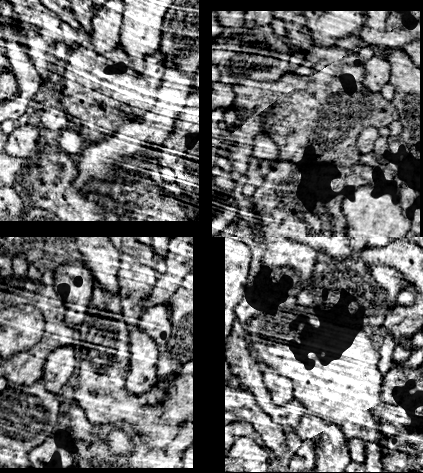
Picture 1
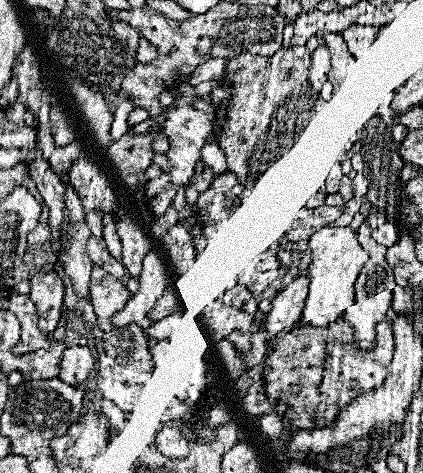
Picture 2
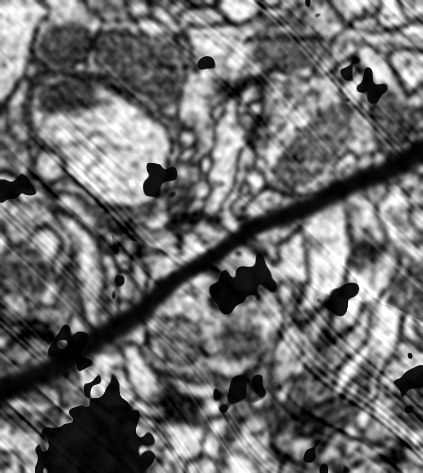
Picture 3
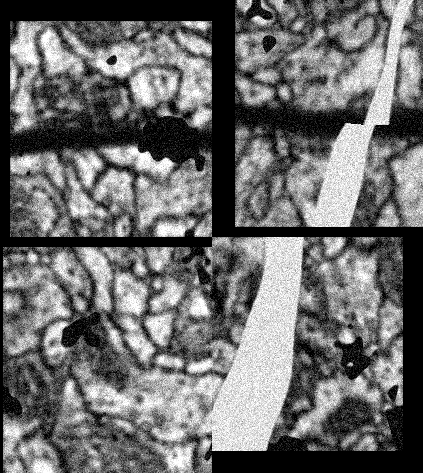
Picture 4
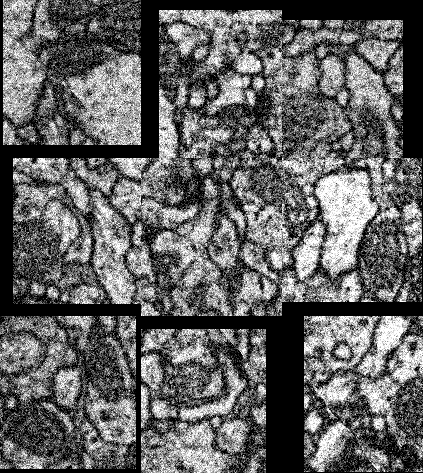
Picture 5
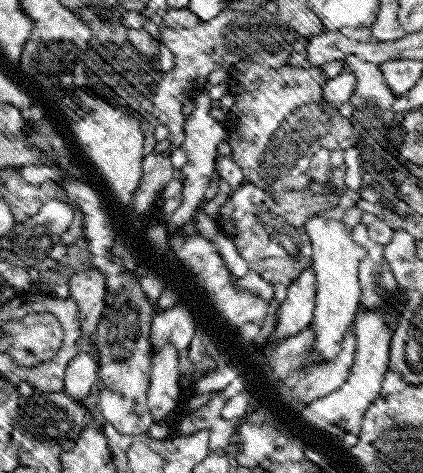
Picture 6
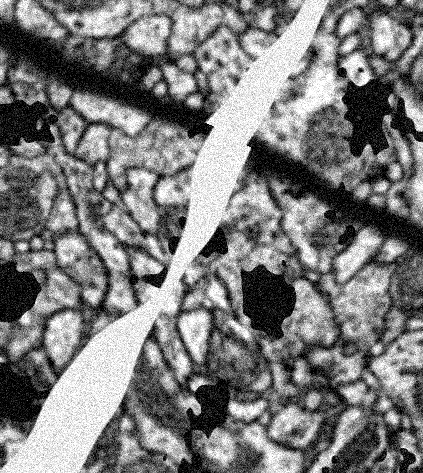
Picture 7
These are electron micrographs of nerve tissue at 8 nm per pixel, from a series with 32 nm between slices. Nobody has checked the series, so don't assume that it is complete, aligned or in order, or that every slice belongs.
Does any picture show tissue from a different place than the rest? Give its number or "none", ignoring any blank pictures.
none

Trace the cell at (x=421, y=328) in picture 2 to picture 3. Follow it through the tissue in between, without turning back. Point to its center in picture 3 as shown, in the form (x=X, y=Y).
(x=366, y=228)

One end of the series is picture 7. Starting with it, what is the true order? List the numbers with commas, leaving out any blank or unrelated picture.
7, 4, 5, 1, 2, 6, 3

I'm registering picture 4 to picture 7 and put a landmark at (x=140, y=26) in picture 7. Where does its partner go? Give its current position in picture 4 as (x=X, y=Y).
(x=146, y=75)

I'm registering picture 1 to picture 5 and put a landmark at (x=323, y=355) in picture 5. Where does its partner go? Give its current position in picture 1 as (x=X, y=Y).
(x=105, y=110)

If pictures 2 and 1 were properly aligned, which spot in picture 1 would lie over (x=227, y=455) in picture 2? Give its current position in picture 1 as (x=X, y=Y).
(x=186, y=450)

